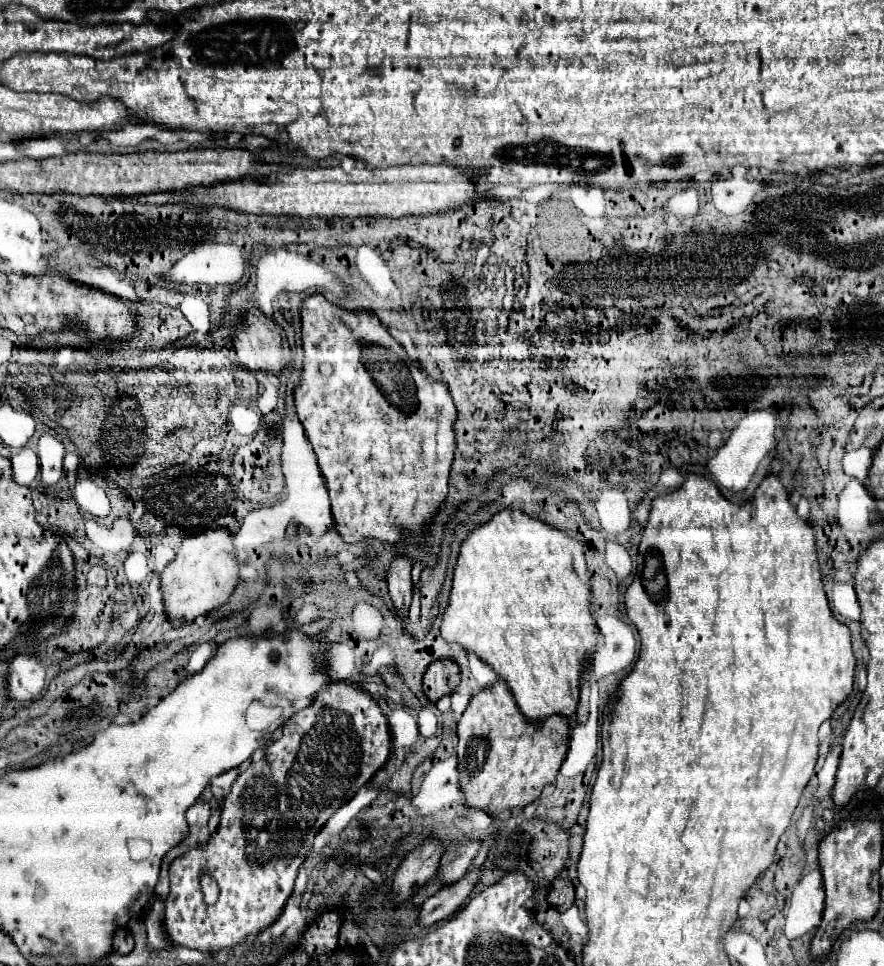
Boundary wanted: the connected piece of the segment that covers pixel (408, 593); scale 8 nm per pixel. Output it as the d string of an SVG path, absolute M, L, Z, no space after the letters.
M396 555L390 569L388 569L388 575L386 575L392 603L394 603L398 615L402 619L408 617L408 607L410 607L410 601L412 601L412 577L410 577L410 571L412 571L410 557Z

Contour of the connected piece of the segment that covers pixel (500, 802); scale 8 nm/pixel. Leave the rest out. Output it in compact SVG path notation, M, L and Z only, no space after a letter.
M498 679L490 687L484 687L470 699L466 711L458 721L456 753L458 753L460 783L462 791L466 793L466 805L478 807L488 813L500 813L512 807L526 807L528 803L538 799L542 789L550 785L560 771L560 765L568 751L570 731L572 723L564 715L550 715L540 721L528 721L518 709L510 687L502 679Z

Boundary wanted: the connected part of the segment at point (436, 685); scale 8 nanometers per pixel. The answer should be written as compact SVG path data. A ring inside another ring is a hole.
M436 659L424 673L424 693L436 703L442 695L448 695L460 683L460 667L452 659Z

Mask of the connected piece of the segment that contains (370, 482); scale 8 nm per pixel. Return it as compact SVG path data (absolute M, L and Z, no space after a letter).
M316 293L310 295L302 301L302 349L304 349L304 365L302 365L302 375L300 383L294 387L294 401L296 401L296 413L300 423L304 425L304 431L308 435L308 441L314 447L314 453L318 457L320 471L326 479L330 501L332 501L332 515L338 533L344 537L346 543L356 543L360 537L376 537L382 543L396 543L402 539L402 535L412 533L414 543L422 543L422 527L432 519L436 509L444 503L448 495L448 475L450 467L454 461L454 451L456 451L456 433L454 433L454 423L456 423L456 407L450 395L450 389L444 381L434 381L432 375L428 375L426 369L422 369L418 363L414 363L404 347L388 333L388 329L380 323L376 313L360 309L360 311L348 311L332 301L328 301L324 295Z

